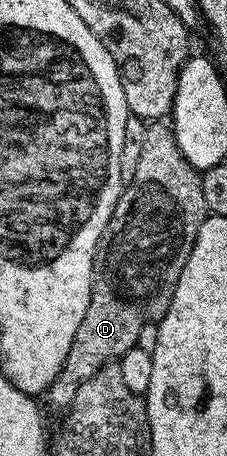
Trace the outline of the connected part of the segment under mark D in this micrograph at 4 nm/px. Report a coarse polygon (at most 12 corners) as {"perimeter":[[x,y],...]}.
{"perimeter":[[149,123],[92,260],[90,306],[46,399],[163,318],[209,210]]}

